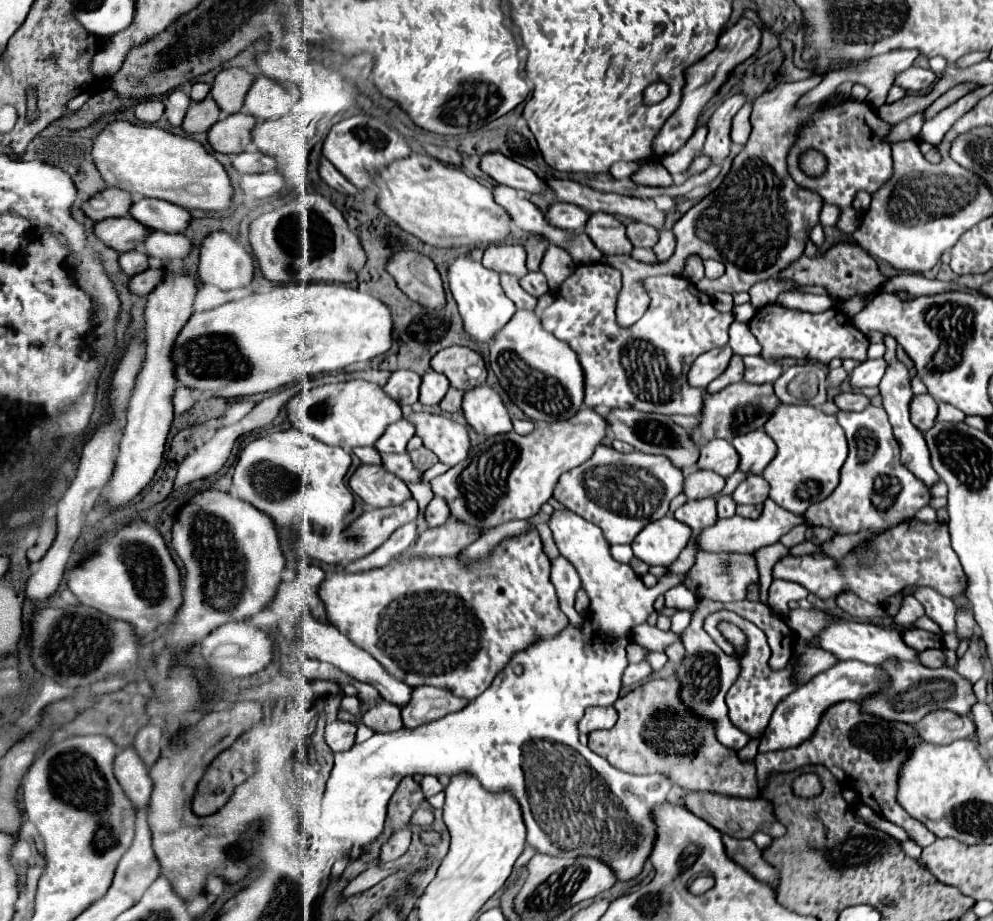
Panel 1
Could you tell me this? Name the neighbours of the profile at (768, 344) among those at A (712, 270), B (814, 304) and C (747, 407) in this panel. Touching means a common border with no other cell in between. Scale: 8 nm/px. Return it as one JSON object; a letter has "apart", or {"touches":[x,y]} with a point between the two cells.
{"A":"apart","B":{"touches":[805,311]},"C":"apart"}

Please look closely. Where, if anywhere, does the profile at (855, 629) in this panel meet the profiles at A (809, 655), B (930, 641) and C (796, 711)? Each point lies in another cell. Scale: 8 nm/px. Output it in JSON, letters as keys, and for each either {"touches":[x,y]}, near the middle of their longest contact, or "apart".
{"A":{"touches":[829,651]},"B":{"touches":[907,643]},"C":{"touches":[860,661]}}

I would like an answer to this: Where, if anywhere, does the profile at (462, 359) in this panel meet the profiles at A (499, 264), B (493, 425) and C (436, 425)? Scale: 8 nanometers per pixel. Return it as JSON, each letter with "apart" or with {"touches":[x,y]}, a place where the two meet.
{"A":"apart","B":{"touches":[475,387]},"C":"apart"}

